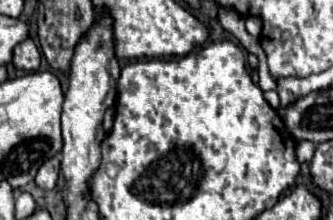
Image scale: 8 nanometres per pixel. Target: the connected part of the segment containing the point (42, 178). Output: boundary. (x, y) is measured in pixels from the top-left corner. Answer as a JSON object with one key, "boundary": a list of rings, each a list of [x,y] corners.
{"boundary":[[[54,156],[50,160],[46,160],[38,174],[36,174],[36,184],[40,188],[46,188],[46,190],[52,190],[56,186],[56,180],[58,180],[58,172],[60,172],[60,158]]]}

